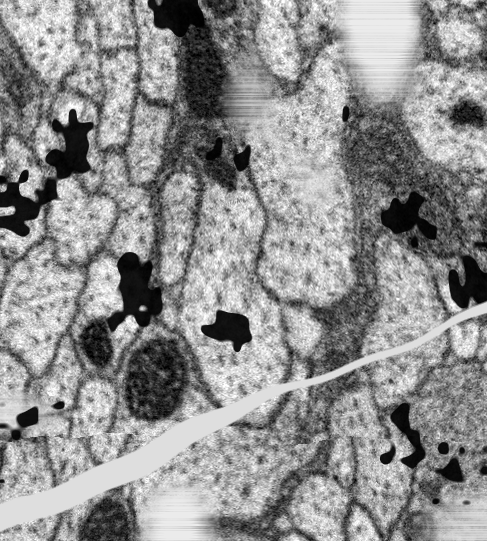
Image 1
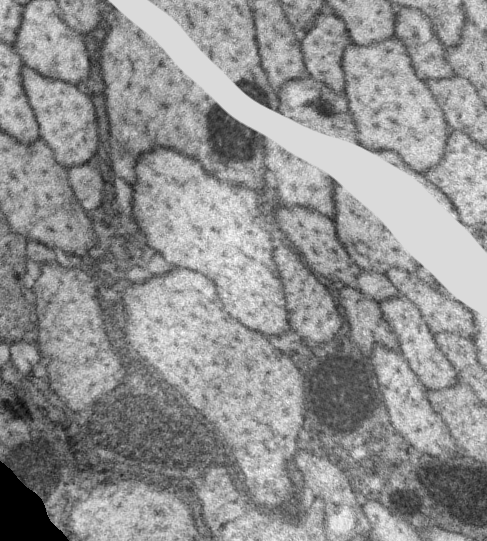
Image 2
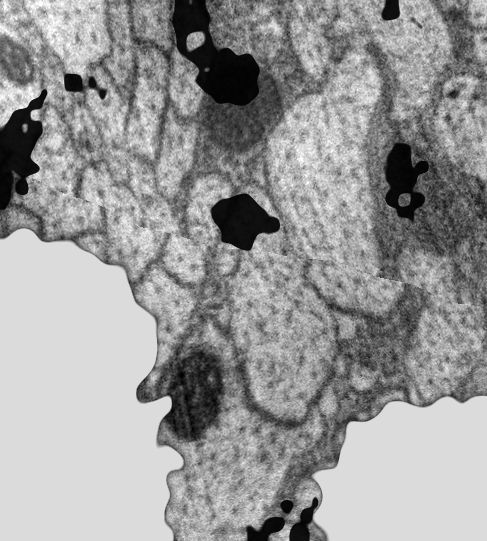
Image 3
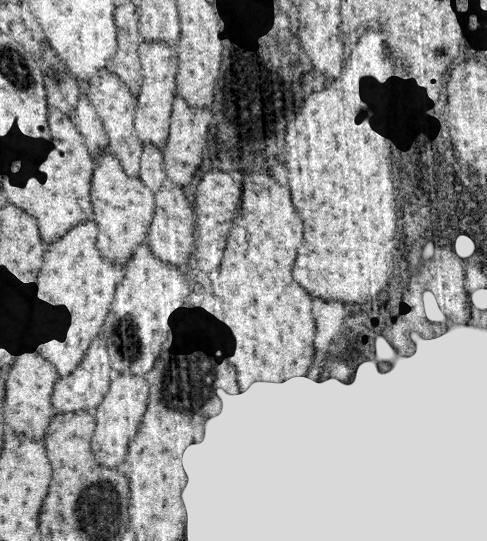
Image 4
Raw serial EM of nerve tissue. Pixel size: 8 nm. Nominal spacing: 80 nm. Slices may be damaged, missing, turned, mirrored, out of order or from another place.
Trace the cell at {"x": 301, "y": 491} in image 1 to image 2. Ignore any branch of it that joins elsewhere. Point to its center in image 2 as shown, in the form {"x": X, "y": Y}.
{"x": 66, "y": 119}

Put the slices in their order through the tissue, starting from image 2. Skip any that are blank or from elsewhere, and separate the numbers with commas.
2, 3, 4, 1

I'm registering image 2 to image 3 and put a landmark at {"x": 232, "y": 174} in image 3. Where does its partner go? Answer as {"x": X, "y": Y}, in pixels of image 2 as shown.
{"x": 314, "y": 344}

